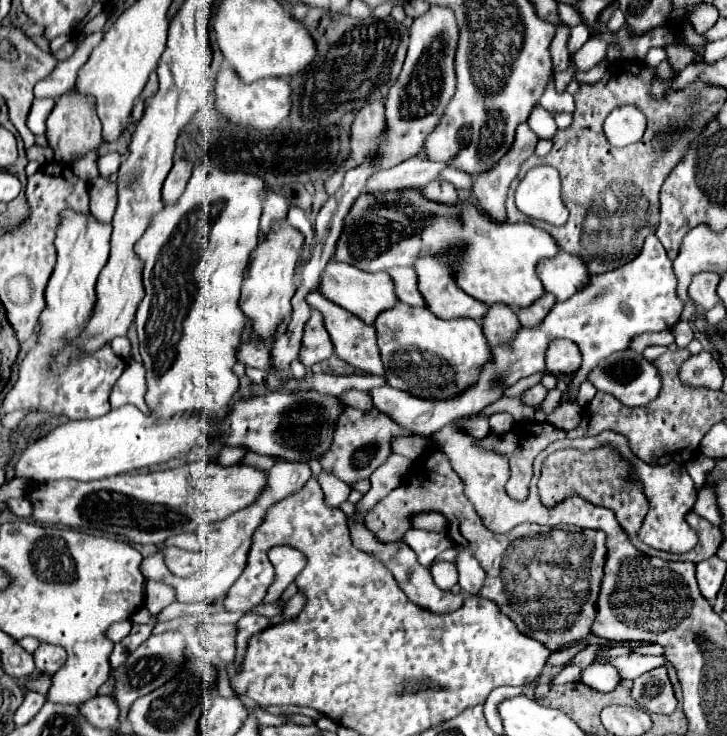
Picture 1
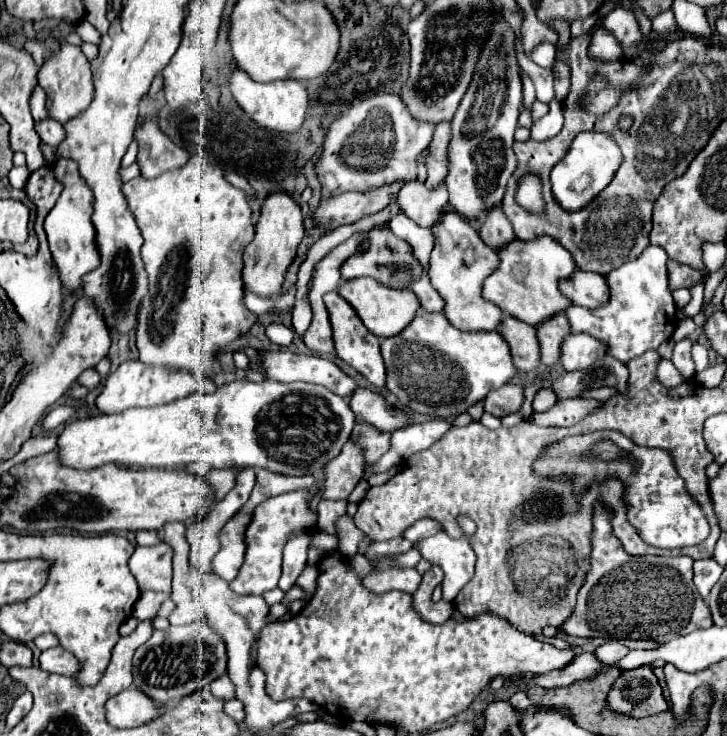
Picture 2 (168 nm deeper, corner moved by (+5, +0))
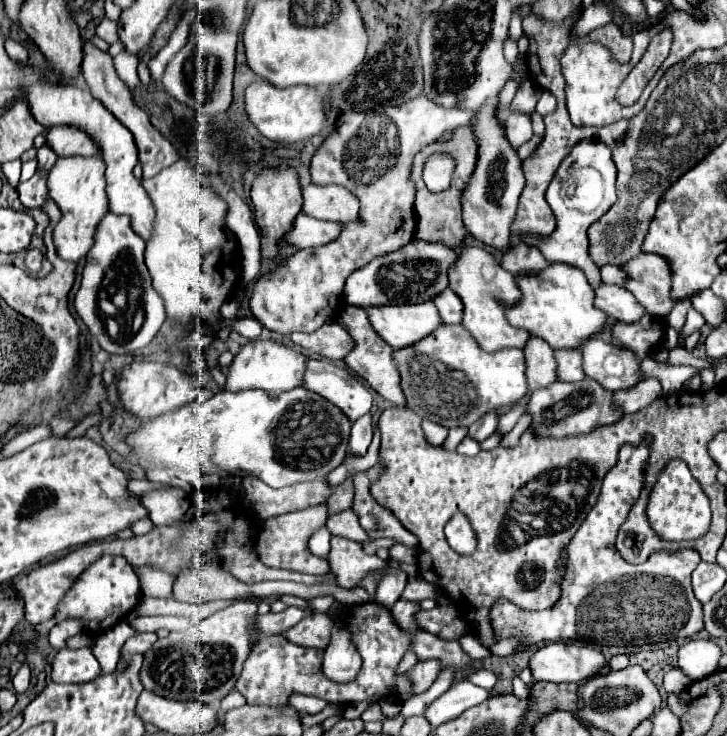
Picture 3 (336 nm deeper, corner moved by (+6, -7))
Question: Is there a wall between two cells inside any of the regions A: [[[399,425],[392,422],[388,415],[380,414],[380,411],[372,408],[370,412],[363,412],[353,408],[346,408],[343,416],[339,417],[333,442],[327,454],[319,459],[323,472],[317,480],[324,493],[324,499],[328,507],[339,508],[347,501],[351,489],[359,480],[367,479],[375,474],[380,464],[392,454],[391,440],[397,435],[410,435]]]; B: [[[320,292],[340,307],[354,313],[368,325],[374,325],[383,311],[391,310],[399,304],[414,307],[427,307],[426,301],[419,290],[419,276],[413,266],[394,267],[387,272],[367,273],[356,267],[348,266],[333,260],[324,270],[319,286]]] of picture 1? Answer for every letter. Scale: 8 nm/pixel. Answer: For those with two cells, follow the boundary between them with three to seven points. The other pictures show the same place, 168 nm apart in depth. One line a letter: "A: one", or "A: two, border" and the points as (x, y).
A: two, border (323, 472), (330, 473), (351, 487)
B: two, border (386, 272), (394, 283), (395, 294), (401, 303)

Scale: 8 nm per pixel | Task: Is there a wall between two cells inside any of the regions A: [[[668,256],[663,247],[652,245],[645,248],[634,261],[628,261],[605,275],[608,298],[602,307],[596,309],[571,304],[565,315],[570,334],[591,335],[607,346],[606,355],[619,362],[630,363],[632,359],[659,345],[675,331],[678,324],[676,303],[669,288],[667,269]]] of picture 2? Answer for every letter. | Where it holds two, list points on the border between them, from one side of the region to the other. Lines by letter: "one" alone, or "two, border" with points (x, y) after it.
A: one

